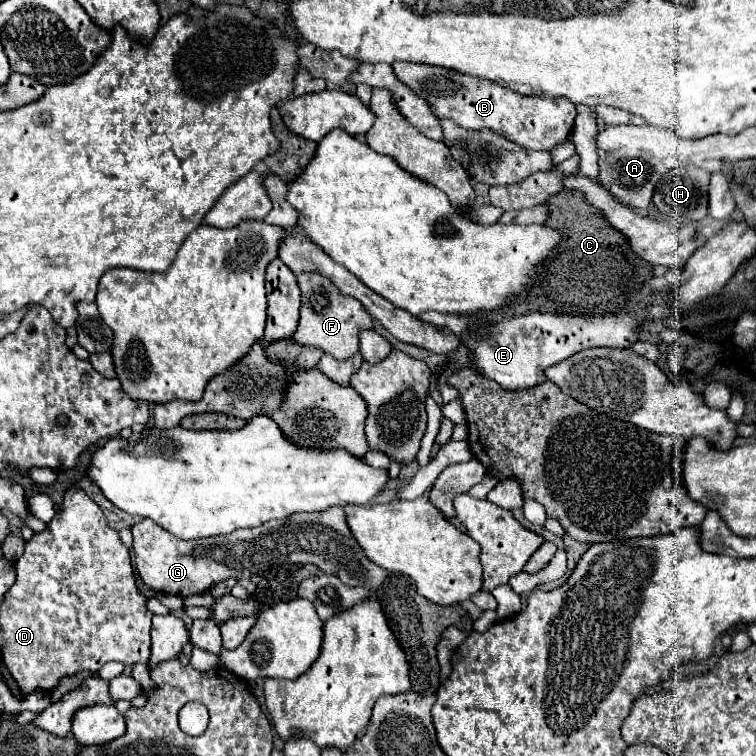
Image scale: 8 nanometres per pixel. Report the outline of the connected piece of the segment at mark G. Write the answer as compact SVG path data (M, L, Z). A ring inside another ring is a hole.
M332 507L320 513L292 513L286 519L280 521L268 521L256 529L240 529L236 533L220 535L220 537L206 537L206 539L178 539L166 529L162 529L158 523L152 519L142 519L132 527L134 535L134 563L136 571L140 573L142 581L158 591L158 593L170 593L170 595L180 595L180 597L190 597L198 593L206 593L212 585L226 581L228 577L242 579L242 577L252 577L252 575L262 575L274 565L316 565L324 573L336 575L344 585L350 587L364 587L368 591L376 591L382 587L382 583L388 577L388 571L372 563L368 557L364 557L362 547L354 539L348 523L346 523L346 513L344 507Z

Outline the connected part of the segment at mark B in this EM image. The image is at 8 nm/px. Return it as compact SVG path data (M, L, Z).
M396 61L392 69L404 85L408 85L430 105L432 113L438 119L450 119L466 129L496 129L498 133L512 137L512 141L516 141L524 149L552 149L554 145L562 143L574 127L576 107L572 105L572 101L564 101L562 97L524 97L492 81L464 77L464 73L456 73L444 67Z

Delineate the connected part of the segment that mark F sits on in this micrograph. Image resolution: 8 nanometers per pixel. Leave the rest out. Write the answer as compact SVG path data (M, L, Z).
M304 273L298 277L298 287L302 291L302 307L300 307L300 323L292 341L298 345L316 347L338 361L346 361L358 353L358 335L364 329L372 329L372 317L364 313L360 301L352 301L352 297L340 297L336 289L332 289L332 281L326 277L316 277L316 273Z

